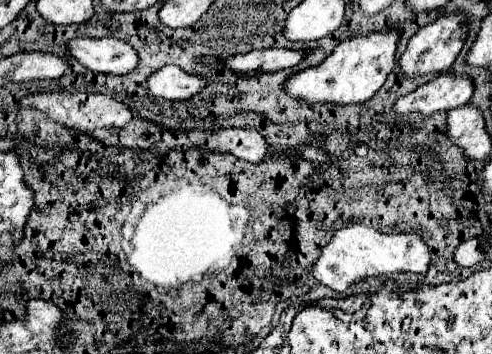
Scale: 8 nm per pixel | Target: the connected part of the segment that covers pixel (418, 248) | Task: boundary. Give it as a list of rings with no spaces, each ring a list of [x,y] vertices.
[[[348,225],[332,237],[332,241],[322,249],[320,259],[312,265],[314,277],[334,289],[336,293],[344,293],[346,287],[360,283],[364,279],[382,277],[382,275],[394,275],[394,273],[418,273],[424,275],[430,267],[430,249],[416,233],[398,233],[398,235],[386,235],[376,229],[364,227],[364,225]]]

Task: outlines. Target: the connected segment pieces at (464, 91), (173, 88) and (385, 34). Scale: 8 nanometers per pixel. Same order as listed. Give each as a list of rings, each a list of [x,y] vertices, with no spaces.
[[[440,73],[432,81],[424,83],[410,95],[396,101],[394,109],[398,113],[418,111],[422,115],[432,115],[436,111],[450,111],[454,107],[466,105],[474,93],[474,81],[468,75]]]
[[[166,65],[148,79],[150,95],[162,99],[190,99],[198,91],[202,91],[208,83],[208,77],[186,73],[176,65]]]
[[[374,31],[370,35],[354,37],[336,45],[336,49],[316,67],[298,71],[286,81],[286,91],[294,99],[306,103],[364,103],[368,101],[386,81],[388,73],[394,67],[394,53],[398,45],[400,31]]]

